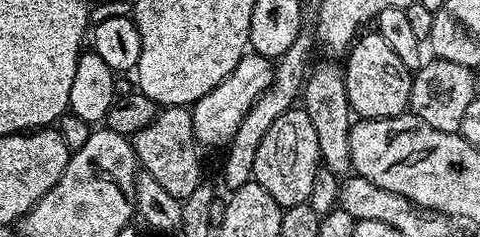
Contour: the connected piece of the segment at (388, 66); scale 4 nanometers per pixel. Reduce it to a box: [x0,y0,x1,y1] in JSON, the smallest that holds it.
[345,32,411,119]

